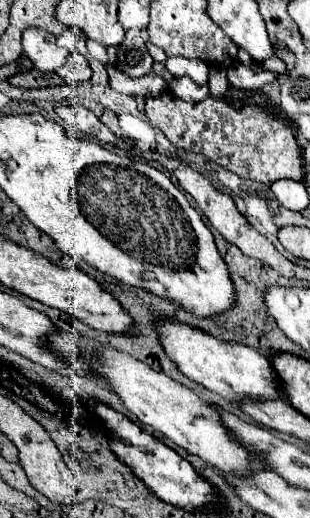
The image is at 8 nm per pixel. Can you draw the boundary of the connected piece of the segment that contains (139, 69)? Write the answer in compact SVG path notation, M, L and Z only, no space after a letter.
M126 31L126 37L120 45L108 47L108 59L116 69L132 77L150 73L154 63L146 49L144 39L140 37L140 31Z

